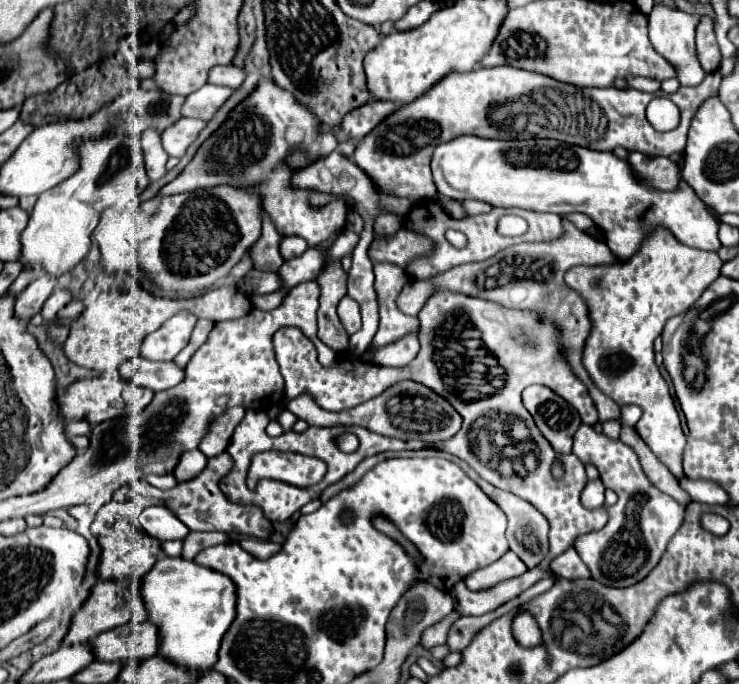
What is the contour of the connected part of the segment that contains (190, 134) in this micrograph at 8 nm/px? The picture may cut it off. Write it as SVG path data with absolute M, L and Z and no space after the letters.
M181 117L179 123L173 123L173 127L167 127L161 133L163 149L169 157L181 157L187 149L187 145L199 135L199 131L205 127L205 121L201 119L189 119Z

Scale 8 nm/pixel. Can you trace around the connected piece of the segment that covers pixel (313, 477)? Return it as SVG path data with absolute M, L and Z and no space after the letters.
M265 451L257 453L251 461L251 469L247 475L249 489L257 485L259 479L277 479L291 485L307 487L321 481L325 475L325 463L305 455L281 453L281 451Z

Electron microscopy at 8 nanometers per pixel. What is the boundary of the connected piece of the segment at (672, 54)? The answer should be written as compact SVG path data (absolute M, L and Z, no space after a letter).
M655 5L649 13L649 39L659 55L663 55L669 63L673 63L677 71L677 81L681 85L699 85L705 79L705 71L699 65L697 49L695 49L695 27L699 23L699 15L687 15L679 9L667 5Z

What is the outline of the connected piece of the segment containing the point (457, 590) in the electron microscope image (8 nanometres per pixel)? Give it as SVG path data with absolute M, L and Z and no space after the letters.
M531 569L533 573L519 575L517 579L505 579L505 583L499 583L497 587L485 589L485 591L469 591L465 587L465 583L457 583L453 587L453 596L457 602L457 610L465 610L465 615L483 615L489 613L493 609L497 609L501 603L513 599L515 595L519 595L521 591L529 589L535 581L543 579L545 575L537 573L535 569Z

